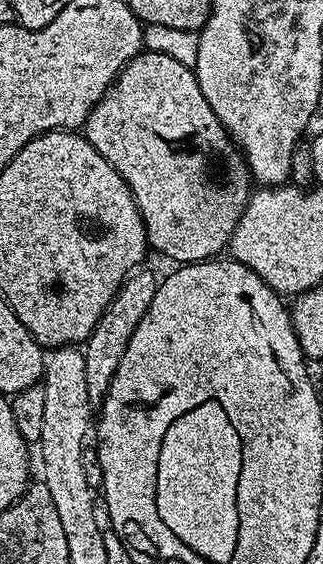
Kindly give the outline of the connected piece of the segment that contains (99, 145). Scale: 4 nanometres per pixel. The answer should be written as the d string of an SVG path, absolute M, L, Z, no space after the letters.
M141 50L140 54L135 55L131 61L124 64L118 77L109 85L108 92L101 97L98 105L92 107L91 113L88 114L88 120L84 122L82 134L90 141L90 145L94 145L94 149L98 149L98 153L102 153L102 157L106 157L106 161L110 161L110 165L114 165L114 169L118 169L122 181L126 181L144 218L148 245L153 252L157 251L158 254L173 259L173 264L183 265L185 263L203 263L219 256L227 248L228 243L232 240L234 229L246 209L248 196L254 190L254 180L251 173L248 172L248 162L244 159L244 152L228 136L228 130L220 124L214 109L210 109L210 101L206 101L206 97L202 97L202 89L198 85L193 68L182 65L182 61L174 61L174 57L166 57L166 53Z

